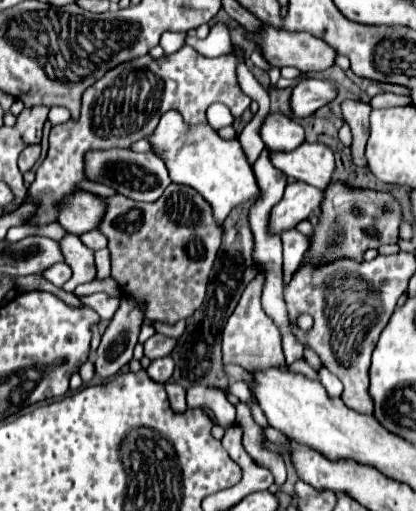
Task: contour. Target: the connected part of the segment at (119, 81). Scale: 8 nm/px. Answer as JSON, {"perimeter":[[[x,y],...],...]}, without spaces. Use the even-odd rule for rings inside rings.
{"perimeter":[[[184,45],[172,55],[164,55],[160,59],[150,59],[144,55],[108,71],[100,81],[86,89],[82,97],[80,121],[68,121],[52,127],[48,155],[38,167],[36,179],[26,193],[26,199],[36,201],[36,211],[24,225],[42,227],[58,221],[58,207],[62,199],[80,191],[78,183],[90,181],[86,179],[84,169],[86,153],[110,147],[130,149],[138,139],[154,133],[158,119],[168,109],[176,109],[188,125],[206,125],[206,109],[212,103],[222,101],[234,119],[240,119],[252,103],[252,99],[238,85],[236,69],[240,61],[244,61],[244,49],[238,45],[234,45],[228,55],[214,59],[208,59],[194,47]]]}

